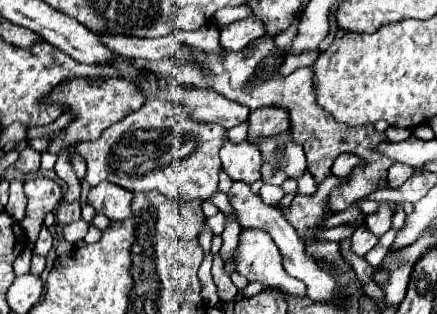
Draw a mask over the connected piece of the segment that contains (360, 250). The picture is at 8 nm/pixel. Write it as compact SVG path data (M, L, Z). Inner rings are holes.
M365 225L357 227L357 231L353 233L353 239L351 239L351 249L355 255L359 257L365 257L367 251L371 251L371 247L379 241L379 237L375 237L371 231L365 229Z

